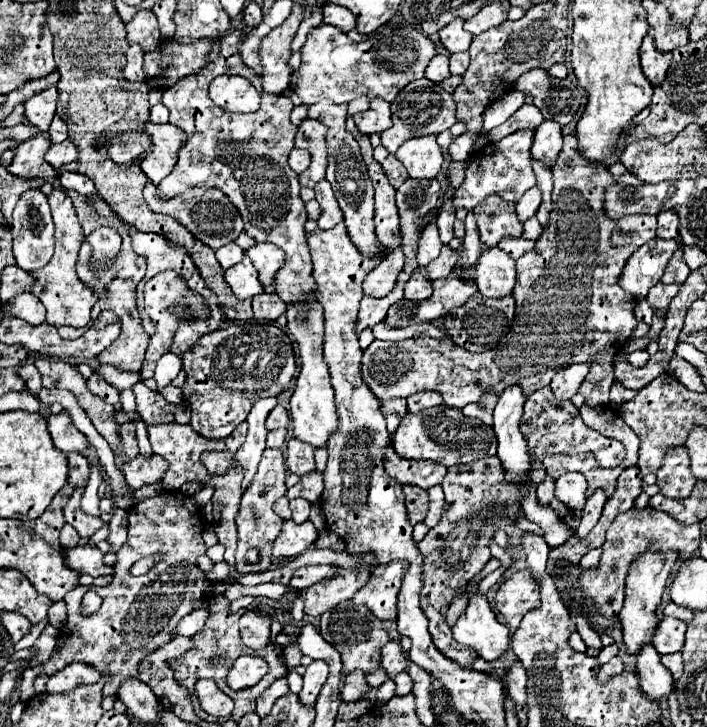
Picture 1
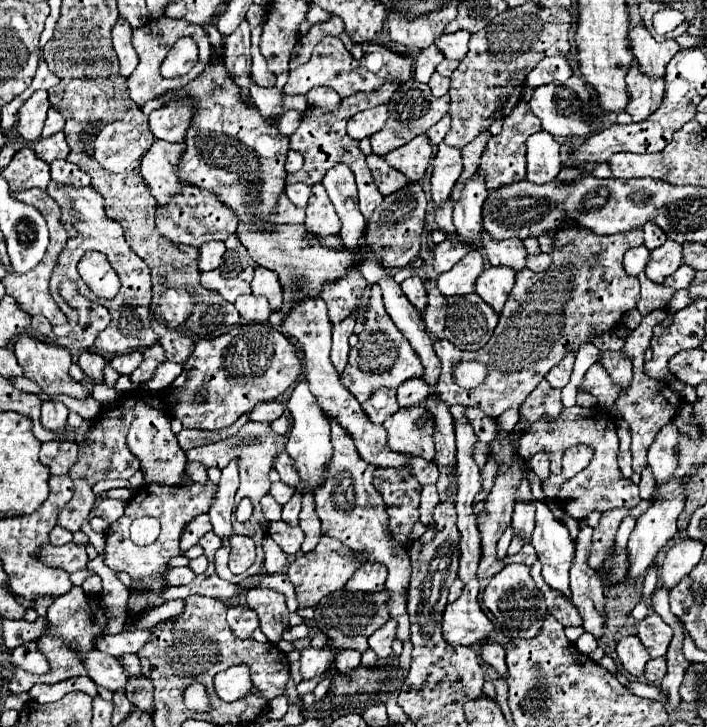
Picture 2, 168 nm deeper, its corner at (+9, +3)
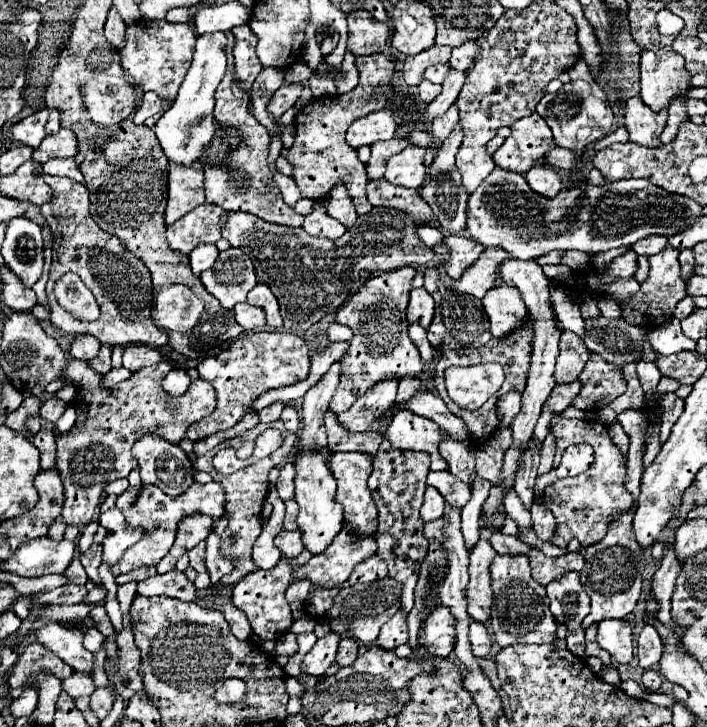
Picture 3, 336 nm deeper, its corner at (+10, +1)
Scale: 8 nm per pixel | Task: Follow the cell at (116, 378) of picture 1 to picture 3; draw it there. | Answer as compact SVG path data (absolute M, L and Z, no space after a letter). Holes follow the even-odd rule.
M148 345L129 346L124 349L122 356L122 366L126 367L128 371L138 371L150 365L156 365L164 355L158 349L152 349Z

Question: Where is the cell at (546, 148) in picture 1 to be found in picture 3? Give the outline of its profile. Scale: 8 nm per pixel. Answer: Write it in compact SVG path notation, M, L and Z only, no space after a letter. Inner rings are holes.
M548 163L534 165L526 173L526 181L536 193L542 193L544 197L554 197L554 193L558 193L562 189L562 177Z

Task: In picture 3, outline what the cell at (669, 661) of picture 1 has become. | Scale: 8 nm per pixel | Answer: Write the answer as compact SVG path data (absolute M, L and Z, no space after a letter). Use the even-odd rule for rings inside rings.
M648 669L648 671L644 671L644 673L642 673L642 687L644 687L646 691L656 693L656 691L658 691L658 687L660 687L660 683L662 683L662 677L660 677L660 673L658 673L658 671Z

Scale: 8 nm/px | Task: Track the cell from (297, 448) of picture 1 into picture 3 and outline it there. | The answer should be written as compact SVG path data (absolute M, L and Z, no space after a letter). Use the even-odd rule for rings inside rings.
M286 463L280 467L280 477L276 483L276 491L282 501L294 497L294 465Z

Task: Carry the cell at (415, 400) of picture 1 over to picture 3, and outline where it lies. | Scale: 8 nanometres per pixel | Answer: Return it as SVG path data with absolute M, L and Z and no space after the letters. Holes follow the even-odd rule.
M404 377L400 381L400 385L398 385L398 397L396 397L396 401L406 403L408 399L412 399L420 391L420 387L422 387L422 383L420 383L418 377Z

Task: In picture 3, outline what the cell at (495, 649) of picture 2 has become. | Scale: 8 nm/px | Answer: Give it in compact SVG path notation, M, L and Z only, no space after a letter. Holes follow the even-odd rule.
M480 621L470 623L470 643L472 643L472 653L476 657L488 657L492 649L492 641L488 635L488 629Z

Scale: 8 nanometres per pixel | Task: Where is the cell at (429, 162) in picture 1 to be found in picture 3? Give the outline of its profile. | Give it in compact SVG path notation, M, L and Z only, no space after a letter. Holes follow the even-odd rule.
M408 145L402 153L396 153L394 157L390 157L384 177L394 185L418 189L426 181L424 155L426 155L424 147Z

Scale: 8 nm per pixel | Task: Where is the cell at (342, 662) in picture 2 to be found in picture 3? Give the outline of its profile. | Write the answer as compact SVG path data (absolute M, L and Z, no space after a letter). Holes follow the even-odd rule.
M342 637L338 653L336 653L336 663L340 667L346 667L346 665L352 665L352 661L356 657L358 657L358 643L354 639L350 639L350 637Z

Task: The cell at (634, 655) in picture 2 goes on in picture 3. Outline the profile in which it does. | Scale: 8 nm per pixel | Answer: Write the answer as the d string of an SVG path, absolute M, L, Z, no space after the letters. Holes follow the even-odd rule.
M606 619L598 625L598 645L606 649L618 663L626 665L634 657L632 627L624 619Z

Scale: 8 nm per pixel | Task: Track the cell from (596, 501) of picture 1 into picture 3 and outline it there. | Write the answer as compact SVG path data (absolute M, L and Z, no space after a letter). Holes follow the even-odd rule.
M592 623L592 625L586 629L586 657L594 655L594 657L602 659L604 665L610 665L610 663L612 663L612 661L610 661L610 653L604 651L602 647L598 647L598 641L596 641L596 627L598 627L598 623Z

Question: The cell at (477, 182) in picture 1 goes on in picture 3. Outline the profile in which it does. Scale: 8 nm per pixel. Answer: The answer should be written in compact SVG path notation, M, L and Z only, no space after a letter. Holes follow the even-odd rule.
M538 113L514 121L512 133L492 155L496 167L524 175L552 145L552 131Z

